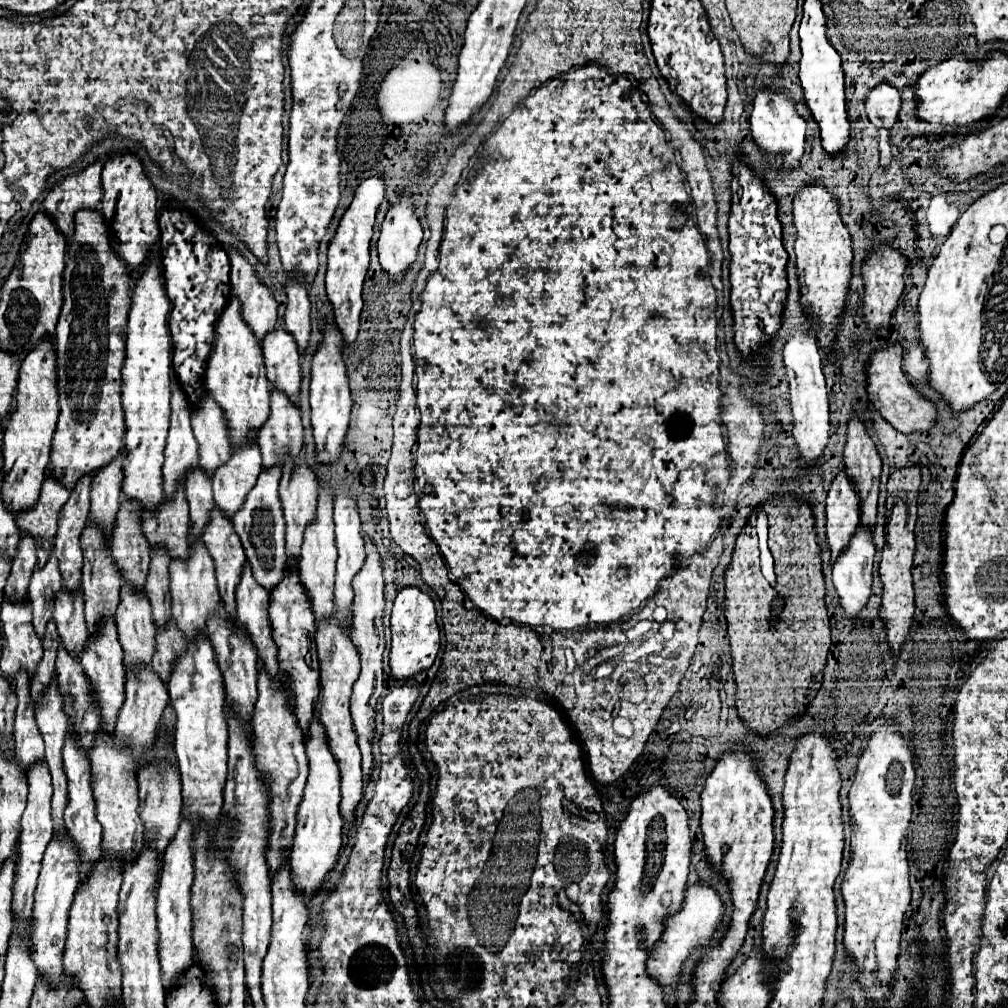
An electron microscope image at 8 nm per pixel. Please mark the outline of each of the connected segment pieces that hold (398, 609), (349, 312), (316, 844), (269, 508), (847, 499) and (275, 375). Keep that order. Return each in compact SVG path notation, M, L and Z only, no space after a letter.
M405 586L398 592L391 614L391 634L393 634L393 642L391 642L389 666L391 666L391 676L395 680L405 682L433 666L441 638L435 618L435 606L429 594L425 594L417 586Z
M371 176L365 178L357 188L351 206L343 214L337 232L329 244L329 264L327 264L327 296L329 302L333 304L333 314L335 322L345 338L345 342L353 342L357 338L359 330L359 314L363 308L363 280L369 268L369 242L373 236L373 224L375 224L375 214L379 204L383 202L385 196L385 176Z
M315 708L313 720L309 724L307 732L307 758L309 758L309 778L305 786L303 800L299 804L297 812L297 826L295 826L295 838L291 846L291 868L295 872L295 886L311 898L315 890L321 888L327 872L335 866L339 848L341 848L341 830L343 830L343 818L339 812L339 766L331 750L327 750L327 738L325 728L319 720L319 708Z
M277 460L275 466L263 468L255 486L247 494L243 508L239 508L239 512L235 512L235 516L233 516L235 532L241 538L241 544L245 548L245 556L247 556L249 564L253 566L255 580L259 584L263 584L263 588L267 588L267 590L271 590L275 584L279 584L279 580L283 578L285 564L287 564L285 536L283 536L283 532L285 532L285 528L283 528L283 508L279 504L279 492L277 492L281 468L283 466L281 466L279 460Z
M841 468L835 480L831 482L831 488L827 494L827 542L833 554L833 562L841 554L841 550L849 544L857 524L859 524L859 494L855 492L855 484L851 484L847 476L843 476L843 468Z
M283 324L275 326L275 330L267 332L267 336L263 338L263 354L269 382L287 392L291 400L297 402L301 382L299 350L295 338L287 332Z

